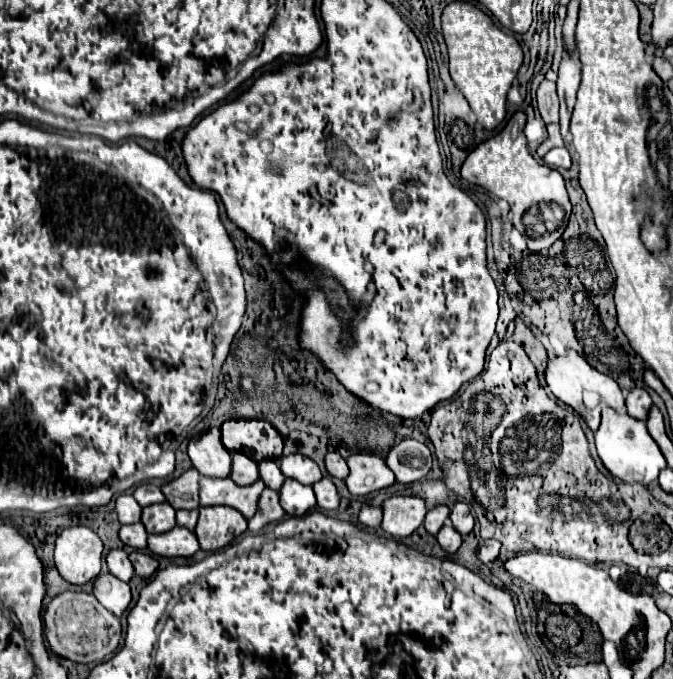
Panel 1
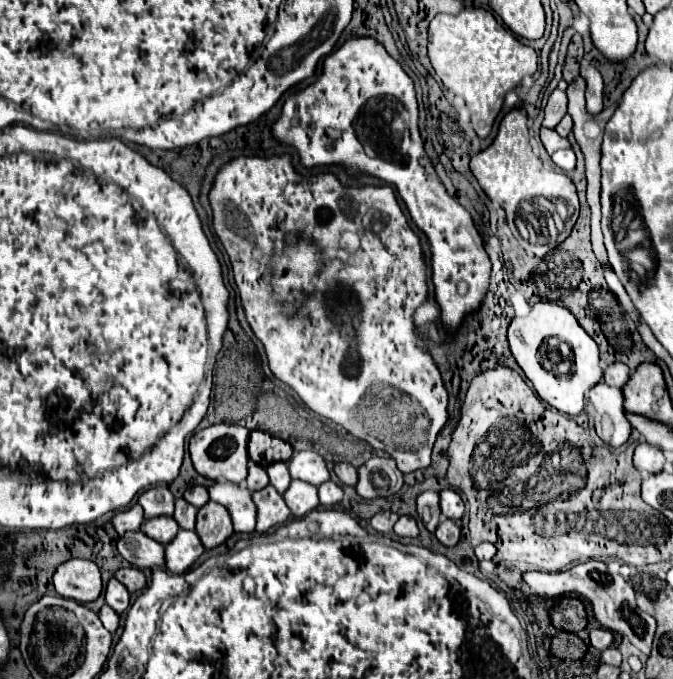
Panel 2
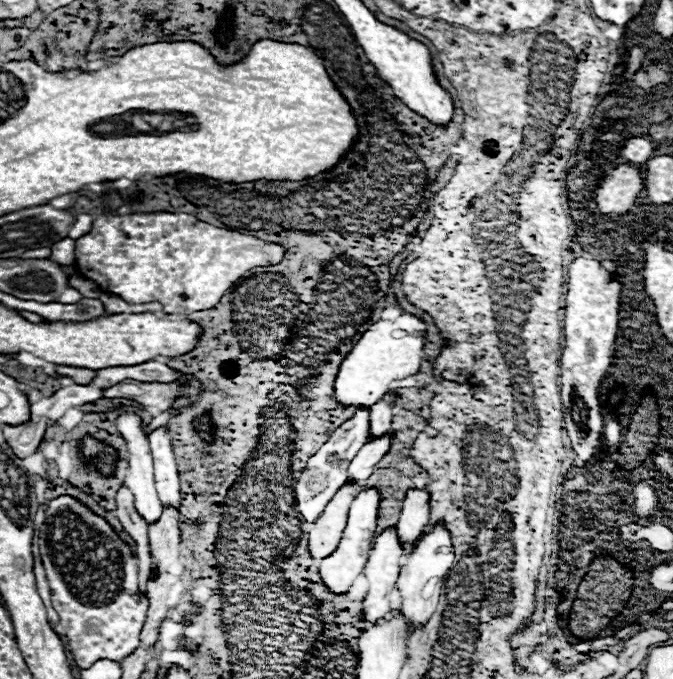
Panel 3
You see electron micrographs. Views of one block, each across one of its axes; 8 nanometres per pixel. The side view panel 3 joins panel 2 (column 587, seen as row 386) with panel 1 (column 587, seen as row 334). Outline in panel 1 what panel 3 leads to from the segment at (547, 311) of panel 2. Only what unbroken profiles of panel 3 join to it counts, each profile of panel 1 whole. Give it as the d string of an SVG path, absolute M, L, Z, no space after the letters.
M566 348L564 354L548 358L548 366L546 366L544 378L546 378L546 388L558 400L562 400L570 408L574 408L592 430L596 430L598 424L600 424L600 408L614 408L616 412L624 410L624 396L622 396L620 386L610 376L606 376L606 374L598 372L596 368L592 368L572 348Z

